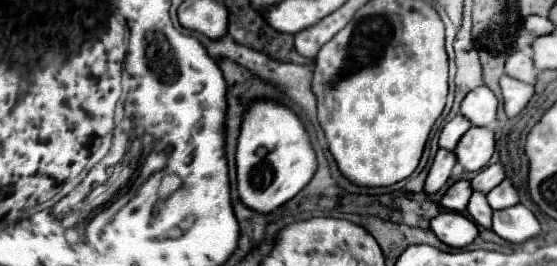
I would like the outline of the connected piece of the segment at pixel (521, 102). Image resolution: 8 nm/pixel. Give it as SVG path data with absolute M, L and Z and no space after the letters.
M511 76L501 78L501 92L505 98L505 112L509 118L519 116L519 112L527 106L527 102L533 96L533 86L527 86L525 82L519 82Z

